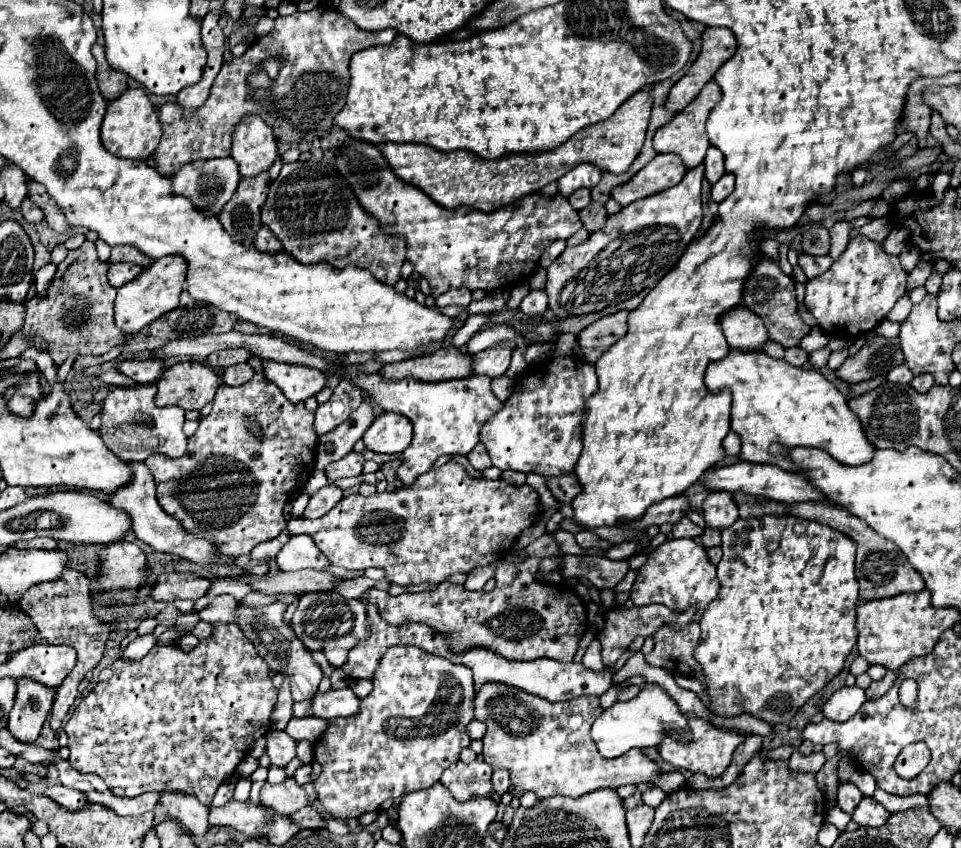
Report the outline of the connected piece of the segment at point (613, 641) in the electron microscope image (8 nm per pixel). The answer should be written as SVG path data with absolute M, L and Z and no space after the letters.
M645 605L645 607L631 607L631 609L615 607L615 609L611 609L605 617L605 631L603 631L603 635L599 635L599 641L603 647L603 651L601 651L603 665L607 665L607 667L613 665L627 651L627 647L631 645L631 641L635 637L639 637L639 635L649 637L663 623L673 623L673 625L681 627L693 619L693 613L695 613L695 609L689 609L687 613L673 613L665 605Z

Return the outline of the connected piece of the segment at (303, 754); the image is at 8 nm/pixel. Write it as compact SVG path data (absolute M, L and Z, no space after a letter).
M299 741L297 743L297 757L303 763L311 763L311 759L313 759L313 743L311 741Z

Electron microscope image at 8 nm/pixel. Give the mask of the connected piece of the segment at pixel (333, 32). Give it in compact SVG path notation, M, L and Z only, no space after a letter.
M329 5L315 7L307 13L295 11L289 17L277 17L273 33L259 37L241 57L233 57L229 63L223 63L215 83L209 91L207 101L199 111L183 111L179 103L163 103L159 107L159 121L163 127L163 137L159 147L153 153L155 171L171 177L183 165L197 161L197 159L215 159L215 157L229 157L231 151L231 133L235 123L247 115L259 115L263 121L273 129L275 137L285 143L301 143L301 141L315 141L317 137L329 133L333 129L333 117L345 105L347 85L349 85L349 59L353 53L373 47L391 43L397 35L395 29L385 31L359 31L351 19L343 13L331 9Z

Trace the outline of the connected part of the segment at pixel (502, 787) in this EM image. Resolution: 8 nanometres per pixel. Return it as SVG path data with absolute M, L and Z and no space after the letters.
M495 769L491 781L493 781L495 791L497 791L499 795L503 795L503 793L509 789L509 775L507 775L507 769Z

